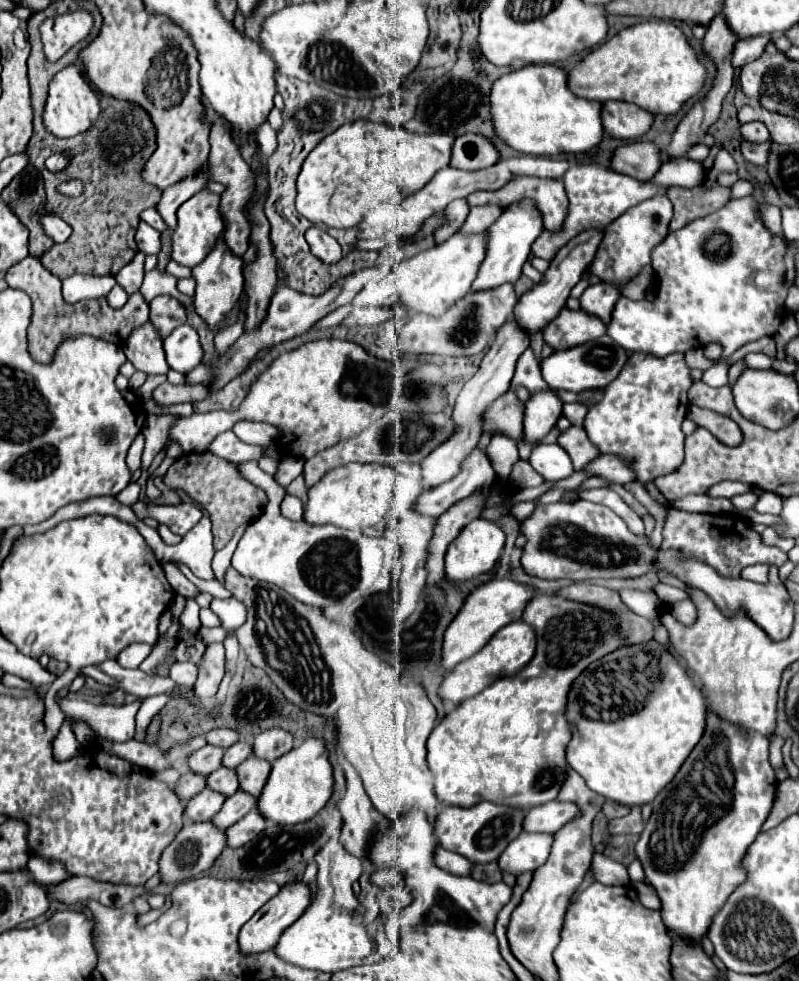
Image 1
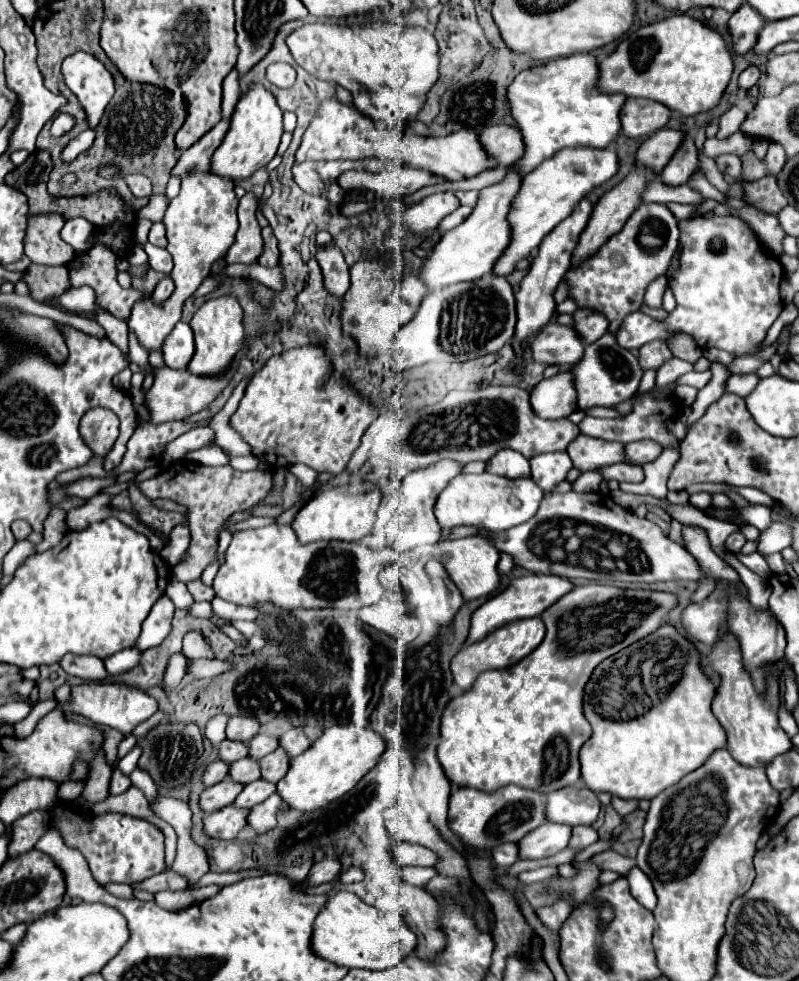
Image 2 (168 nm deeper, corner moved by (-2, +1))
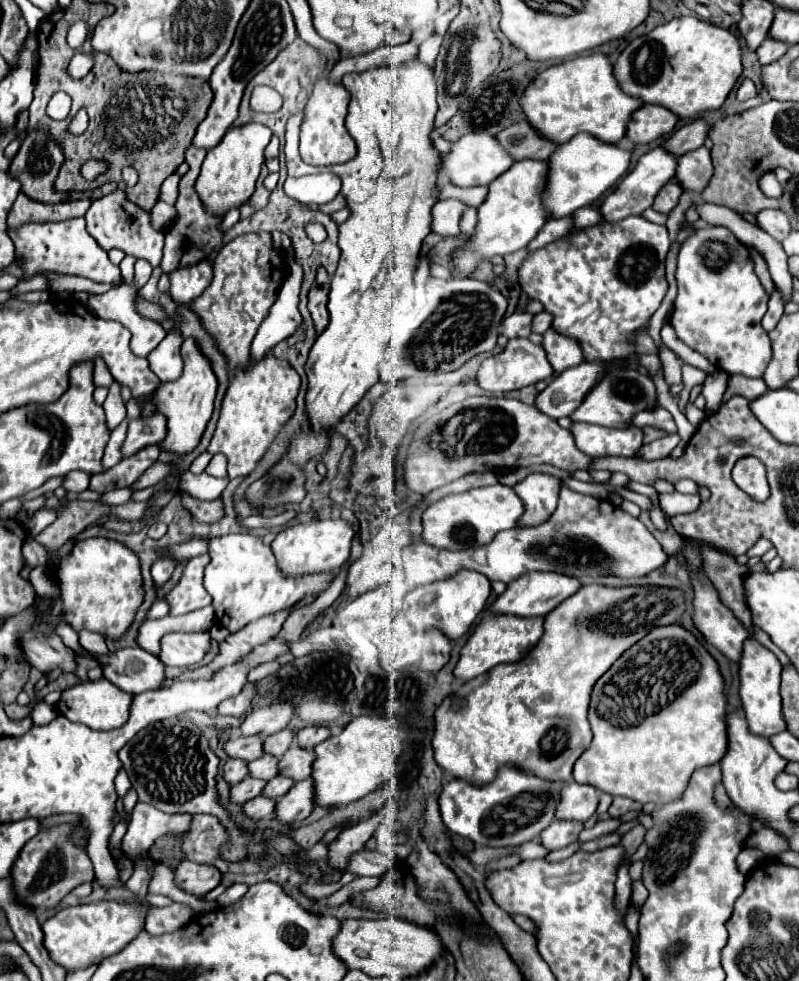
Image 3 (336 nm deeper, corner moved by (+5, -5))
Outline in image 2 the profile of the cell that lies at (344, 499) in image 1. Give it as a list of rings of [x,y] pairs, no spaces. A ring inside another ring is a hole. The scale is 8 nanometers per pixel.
[[[361,482],[357,488],[345,486],[345,488],[331,488],[323,494],[313,496],[295,516],[291,528],[297,534],[297,540],[301,544],[311,544],[319,540],[343,540],[343,542],[357,542],[363,536],[367,536],[375,522],[375,512],[381,504],[381,492],[375,484]]]

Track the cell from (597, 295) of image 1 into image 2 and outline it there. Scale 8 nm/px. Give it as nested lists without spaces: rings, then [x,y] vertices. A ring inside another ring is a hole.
[[[577,310],[573,314],[573,330],[583,340],[583,344],[593,344],[597,338],[601,338],[605,334],[605,328],[607,328],[605,316],[597,314],[597,312]]]

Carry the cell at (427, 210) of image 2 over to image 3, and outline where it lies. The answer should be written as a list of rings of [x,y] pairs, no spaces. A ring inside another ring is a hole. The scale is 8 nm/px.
[[[440,200],[432,208],[432,232],[440,236],[458,236],[458,222],[464,212],[460,200]]]

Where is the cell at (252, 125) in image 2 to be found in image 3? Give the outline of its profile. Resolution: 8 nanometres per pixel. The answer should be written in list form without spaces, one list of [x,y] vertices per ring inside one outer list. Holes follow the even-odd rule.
[[[248,122],[242,126],[232,126],[230,132],[222,138],[222,142],[206,154],[194,188],[210,212],[224,214],[230,208],[238,208],[240,204],[248,202],[254,192],[254,184],[264,162],[264,150],[270,138],[272,130],[268,126]]]

